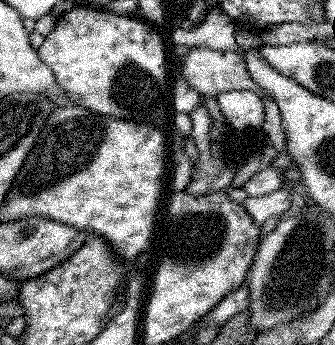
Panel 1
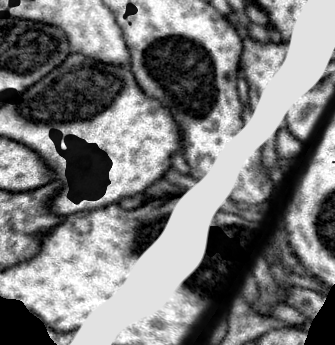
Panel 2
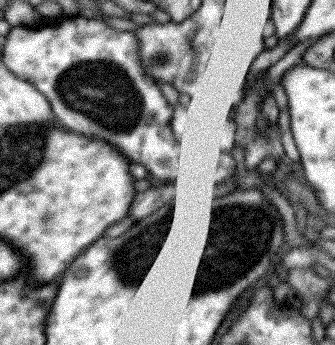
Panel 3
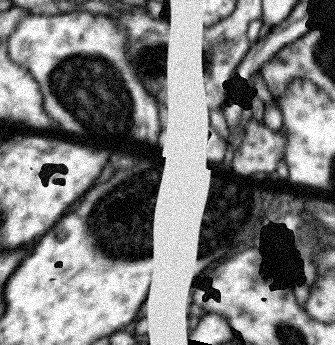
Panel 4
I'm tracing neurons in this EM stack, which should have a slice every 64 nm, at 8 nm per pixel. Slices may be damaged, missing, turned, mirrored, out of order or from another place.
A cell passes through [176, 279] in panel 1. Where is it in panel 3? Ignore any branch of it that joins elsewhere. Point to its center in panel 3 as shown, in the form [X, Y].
[110, 304]

